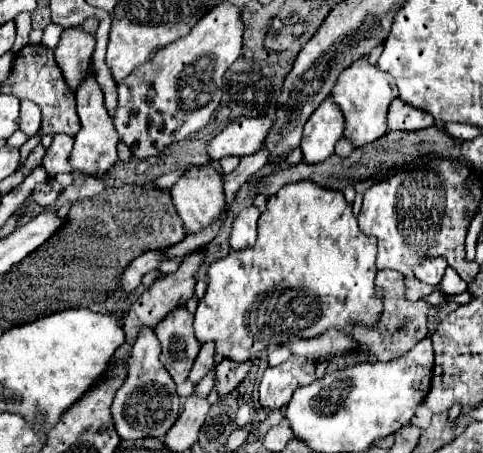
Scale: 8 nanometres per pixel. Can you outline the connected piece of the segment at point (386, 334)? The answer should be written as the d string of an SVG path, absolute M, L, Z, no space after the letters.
M379 270L377 272L377 286L381 288L383 294L383 314L381 320L373 326L373 328L365 328L365 326L357 326L353 330L353 338L355 342L359 342L361 346L365 346L377 360L381 362L389 362L397 356L407 354L419 340L423 340L427 336L427 318L429 312L437 312L439 306L433 306L429 302L421 300L407 300L405 298L405 276L397 270Z

